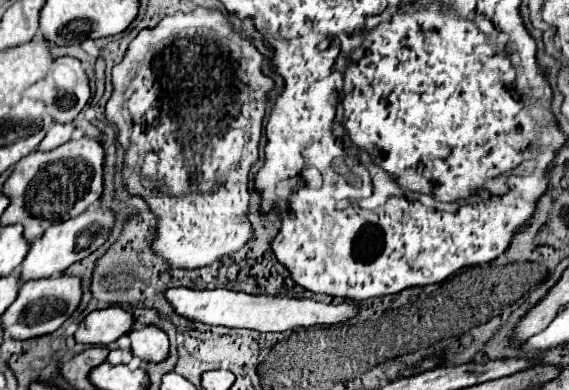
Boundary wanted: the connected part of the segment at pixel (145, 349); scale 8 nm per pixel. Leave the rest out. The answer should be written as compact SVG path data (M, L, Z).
M143 327L141 331L131 331L131 349L135 353L135 357L139 357L141 361L147 363L161 363L167 359L169 355L169 339L165 335L165 331L161 331L159 327Z

